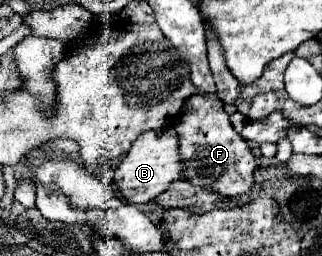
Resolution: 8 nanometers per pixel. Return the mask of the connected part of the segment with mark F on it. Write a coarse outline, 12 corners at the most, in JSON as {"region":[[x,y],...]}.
{"region":[[190,96],[178,156],[190,184],[252,188],[256,158],[222,100]]}

